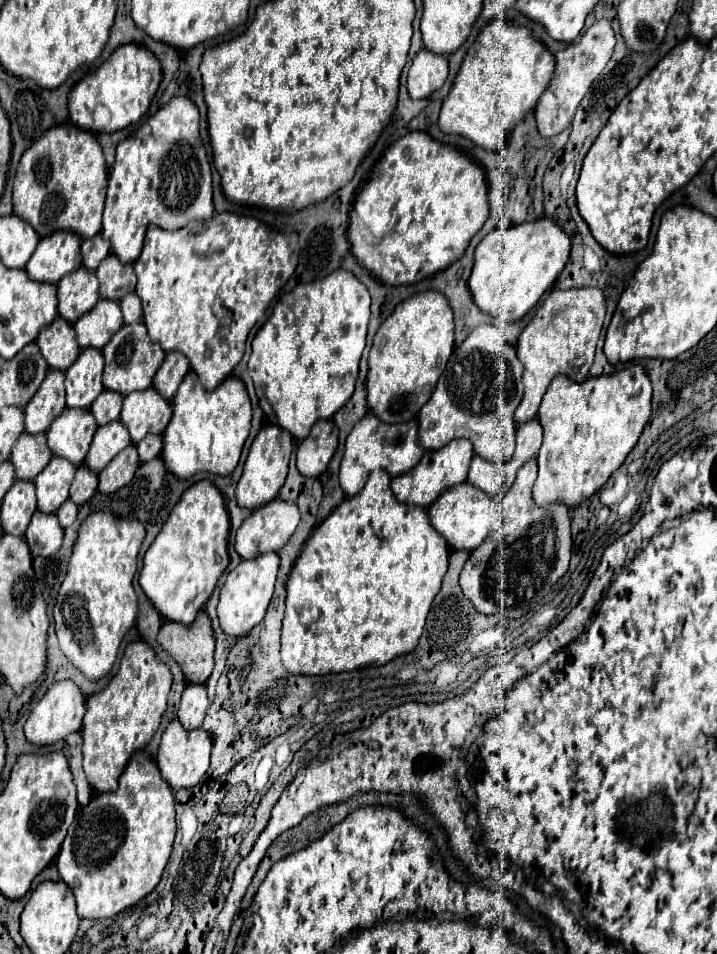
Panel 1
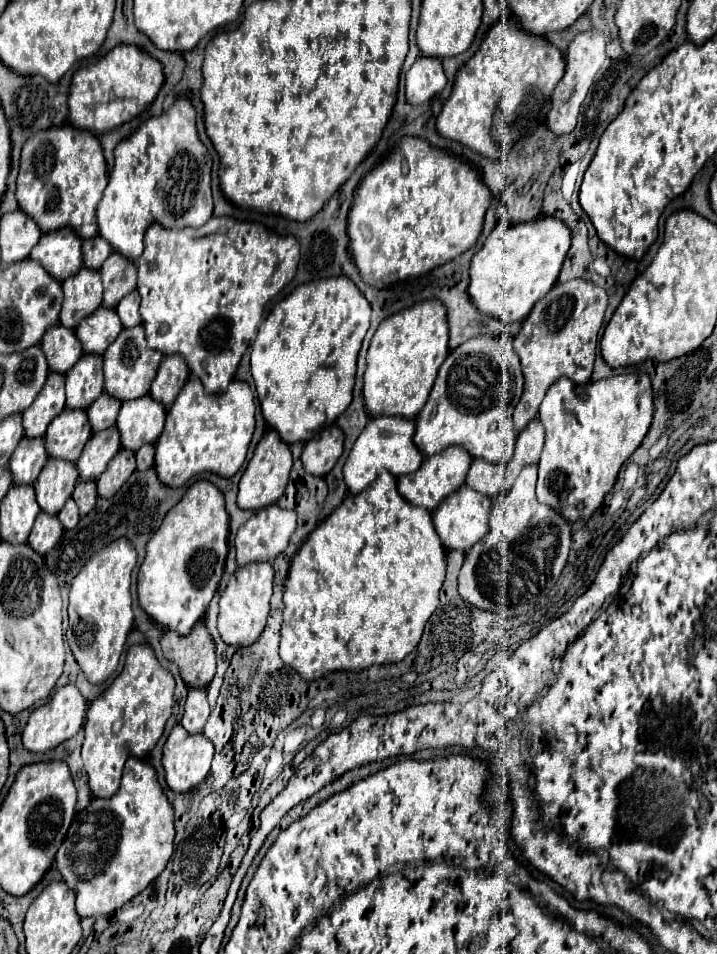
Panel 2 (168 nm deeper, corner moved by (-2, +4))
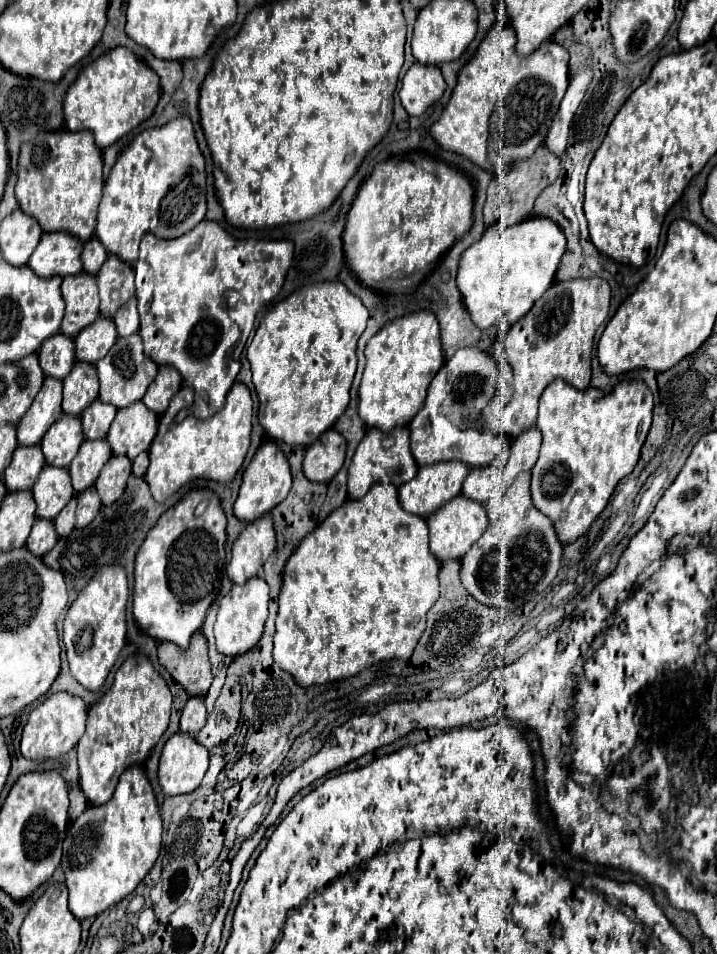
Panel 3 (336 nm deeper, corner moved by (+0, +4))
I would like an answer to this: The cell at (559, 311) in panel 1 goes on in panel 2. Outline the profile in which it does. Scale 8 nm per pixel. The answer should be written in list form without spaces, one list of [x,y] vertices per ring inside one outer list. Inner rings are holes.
[[[576,278],[564,284],[554,284],[552,290],[532,308],[530,316],[524,320],[518,336],[512,342],[524,372],[524,394],[514,410],[516,432],[524,430],[528,422],[536,418],[538,406],[546,390],[558,378],[566,376],[574,384],[590,382],[592,364],[596,356],[598,330],[602,326],[606,306],[608,306],[608,294],[604,288],[592,284],[590,280]]]

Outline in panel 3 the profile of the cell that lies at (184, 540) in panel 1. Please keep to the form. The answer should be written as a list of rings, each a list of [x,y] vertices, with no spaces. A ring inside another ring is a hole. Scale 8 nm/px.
[[[190,490],[178,504],[168,508],[148,532],[142,548],[136,556],[134,570],[134,618],[140,628],[154,640],[174,642],[180,648],[186,648],[190,636],[202,628],[204,614],[208,606],[220,592],[220,580],[226,564],[226,516],[220,504],[220,498],[212,490]]]

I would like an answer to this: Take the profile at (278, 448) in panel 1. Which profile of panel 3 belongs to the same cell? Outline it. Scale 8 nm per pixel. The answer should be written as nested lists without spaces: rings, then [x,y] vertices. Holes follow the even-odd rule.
[[[264,442],[242,474],[242,486],[238,492],[238,500],[234,502],[236,518],[252,522],[258,516],[268,514],[276,504],[280,504],[286,498],[290,486],[292,486],[292,476],[284,452],[276,446],[276,442]]]

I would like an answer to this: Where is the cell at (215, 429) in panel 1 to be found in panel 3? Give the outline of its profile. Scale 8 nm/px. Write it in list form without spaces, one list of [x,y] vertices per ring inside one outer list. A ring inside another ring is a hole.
[[[234,382],[226,396],[226,404],[212,418],[198,420],[192,414],[186,414],[182,422],[176,422],[176,416],[182,410],[188,410],[192,402],[194,390],[190,386],[182,386],[172,398],[170,408],[160,416],[158,434],[148,450],[150,466],[144,478],[152,490],[154,500],[158,502],[164,502],[194,478],[230,482],[246,458],[252,430],[252,396],[248,386],[242,382]]]

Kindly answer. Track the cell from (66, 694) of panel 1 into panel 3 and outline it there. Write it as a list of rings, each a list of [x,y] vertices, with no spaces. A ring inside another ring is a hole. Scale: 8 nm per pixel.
[[[56,692],[50,698],[46,698],[28,714],[28,722],[22,732],[22,756],[30,760],[48,760],[66,754],[70,748],[78,744],[78,740],[84,734],[86,712],[88,708],[84,700],[68,692]]]

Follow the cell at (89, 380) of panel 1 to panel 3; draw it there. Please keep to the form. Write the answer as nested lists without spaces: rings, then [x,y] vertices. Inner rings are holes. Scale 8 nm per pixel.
[[[76,362],[70,374],[64,378],[64,414],[80,416],[86,406],[98,398],[98,374],[88,362]]]

